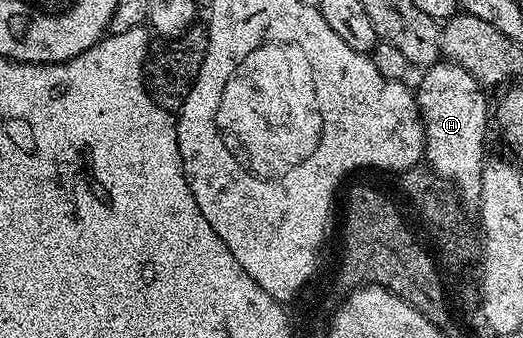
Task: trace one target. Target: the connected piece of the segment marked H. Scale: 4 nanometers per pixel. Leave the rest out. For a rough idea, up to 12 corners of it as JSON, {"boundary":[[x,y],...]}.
{"boundary":[[457,63],[415,86],[424,162],[481,202],[486,88]]}

